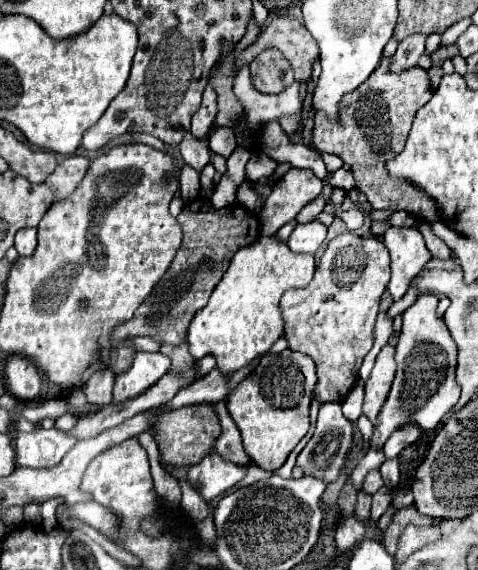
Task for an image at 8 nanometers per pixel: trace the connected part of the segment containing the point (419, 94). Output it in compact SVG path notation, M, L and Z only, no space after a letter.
M389 58L381 60L379 68L357 90L341 98L339 118L335 122L331 122L325 112L317 112L313 128L313 148L337 154L339 158L343 158L345 164L351 164L357 188L367 194L369 204L375 210L399 208L417 216L419 220L439 222L439 204L427 192L419 190L407 178L389 176L385 170L385 164L403 150L417 110L425 106L433 96L429 74L419 66L403 70L399 74L391 74L387 72L387 66Z

